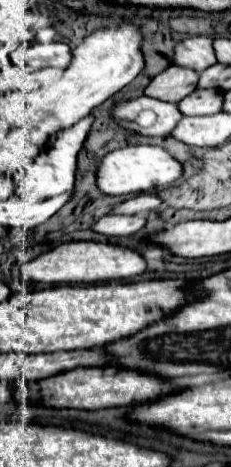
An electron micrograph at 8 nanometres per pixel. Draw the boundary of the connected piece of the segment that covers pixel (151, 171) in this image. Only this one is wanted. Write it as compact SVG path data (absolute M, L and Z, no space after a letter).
M129 145L125 149L117 149L107 153L99 165L97 185L107 195L127 195L127 193L143 193L153 191L153 187L167 187L177 181L183 173L183 165L163 147L157 145Z

